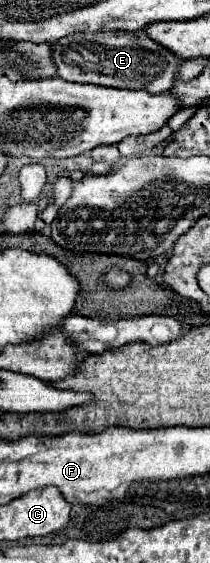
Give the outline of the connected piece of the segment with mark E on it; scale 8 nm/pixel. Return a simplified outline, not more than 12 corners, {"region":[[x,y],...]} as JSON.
{"region":[[145,31],[75,33],[51,53],[61,79],[171,89],[183,59]]}

